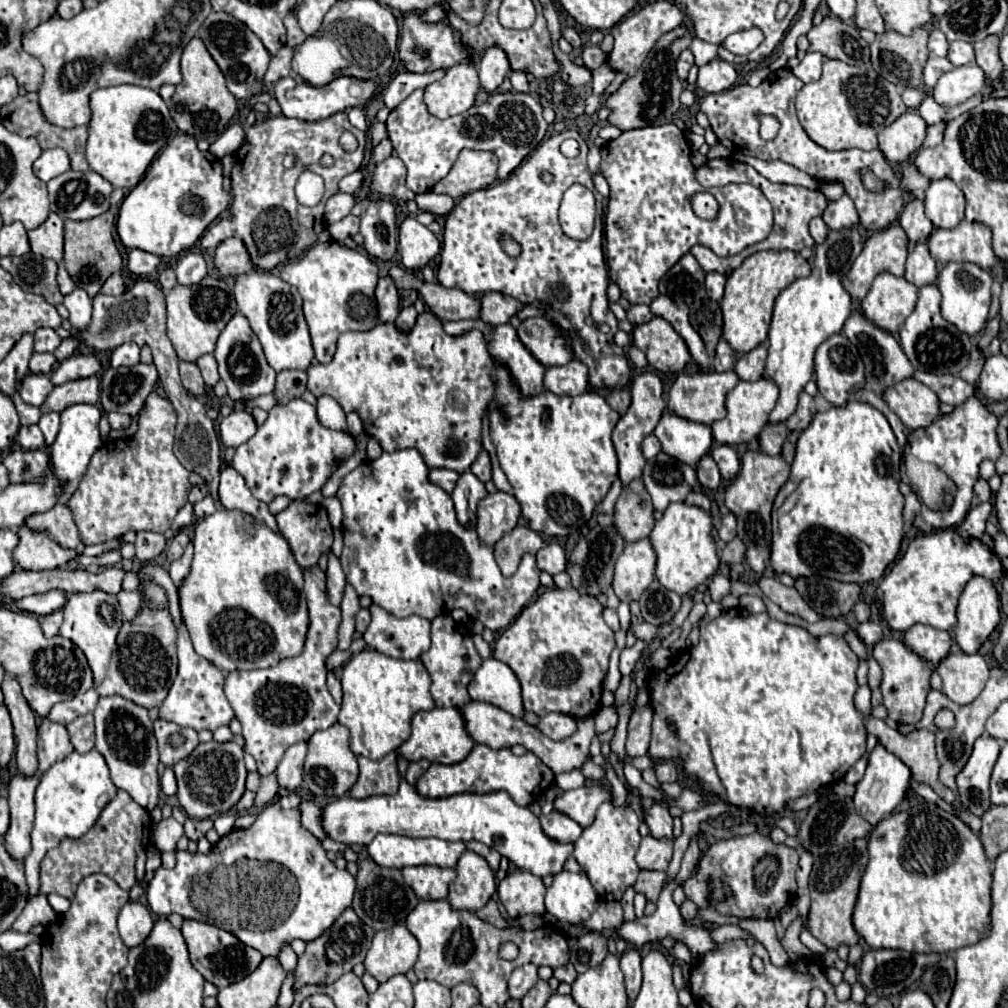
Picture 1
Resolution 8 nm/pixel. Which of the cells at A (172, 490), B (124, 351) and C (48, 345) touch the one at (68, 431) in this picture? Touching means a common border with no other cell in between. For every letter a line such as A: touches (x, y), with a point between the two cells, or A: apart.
A: touches (84, 472)
B: apart
C: apart

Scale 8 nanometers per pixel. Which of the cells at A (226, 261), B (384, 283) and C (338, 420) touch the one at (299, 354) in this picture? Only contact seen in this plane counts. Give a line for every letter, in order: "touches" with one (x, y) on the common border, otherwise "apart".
A: touches (244, 272)
B: apart
C: apart

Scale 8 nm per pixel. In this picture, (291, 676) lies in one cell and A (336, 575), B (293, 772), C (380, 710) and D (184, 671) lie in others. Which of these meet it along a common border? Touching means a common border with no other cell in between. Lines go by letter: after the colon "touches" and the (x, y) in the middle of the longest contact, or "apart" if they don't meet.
A: touches (326, 590)
B: touches (286, 750)
C: touches (338, 713)
D: touches (227, 698)

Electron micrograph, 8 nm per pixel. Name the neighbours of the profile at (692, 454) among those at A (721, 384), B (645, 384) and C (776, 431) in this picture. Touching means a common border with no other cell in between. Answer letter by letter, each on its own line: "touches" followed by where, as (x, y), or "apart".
A: touches (688, 418)
B: touches (659, 420)
C: apart

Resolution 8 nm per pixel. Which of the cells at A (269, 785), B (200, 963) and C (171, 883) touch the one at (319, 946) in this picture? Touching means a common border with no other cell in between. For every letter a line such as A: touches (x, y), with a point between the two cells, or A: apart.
A: apart
B: apart
C: touches (330, 926)

